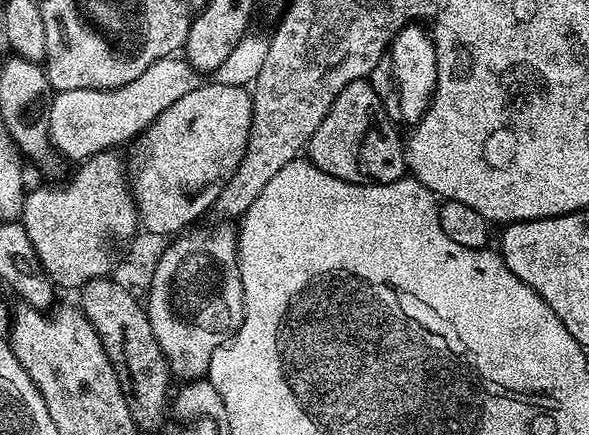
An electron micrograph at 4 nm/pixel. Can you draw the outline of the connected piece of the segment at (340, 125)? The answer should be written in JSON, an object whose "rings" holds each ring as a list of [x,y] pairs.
{"rings":[[[368,79],[350,81],[334,97],[334,103],[322,117],[322,125],[314,129],[306,148],[307,158],[322,173],[351,183],[393,183],[405,178],[405,140],[397,124],[387,115],[378,94],[374,93]]]}

